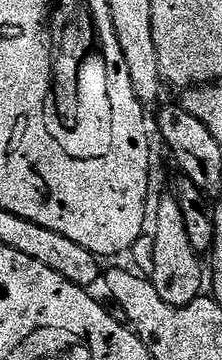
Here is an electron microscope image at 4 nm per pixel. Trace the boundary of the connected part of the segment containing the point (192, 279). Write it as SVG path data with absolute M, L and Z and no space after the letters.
M176 198L161 199L157 203L157 224L153 227L153 269L151 282L155 293L172 307L186 307L191 301L202 298L201 259L202 256L191 245L187 237L187 225L183 225L183 212L179 210Z

